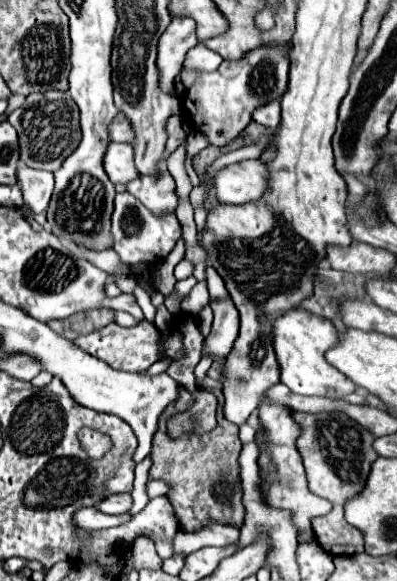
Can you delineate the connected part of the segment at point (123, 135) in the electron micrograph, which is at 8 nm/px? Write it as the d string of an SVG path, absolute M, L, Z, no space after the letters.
M119 113L115 117L115 121L111 123L111 139L115 143L133 143L135 141L135 133L133 133L133 127L129 125L129 121L123 117L123 113Z

